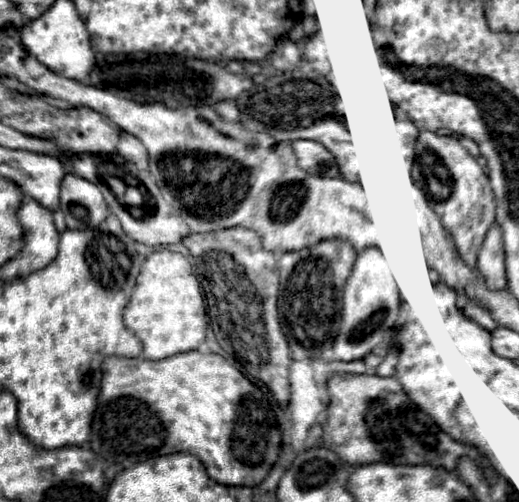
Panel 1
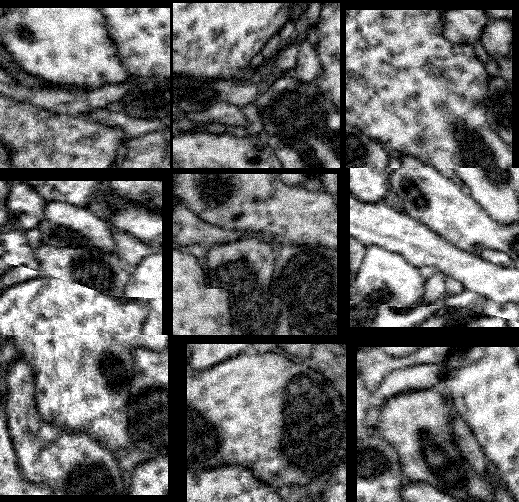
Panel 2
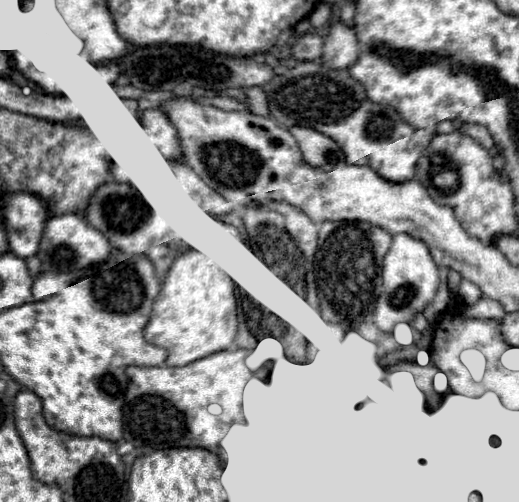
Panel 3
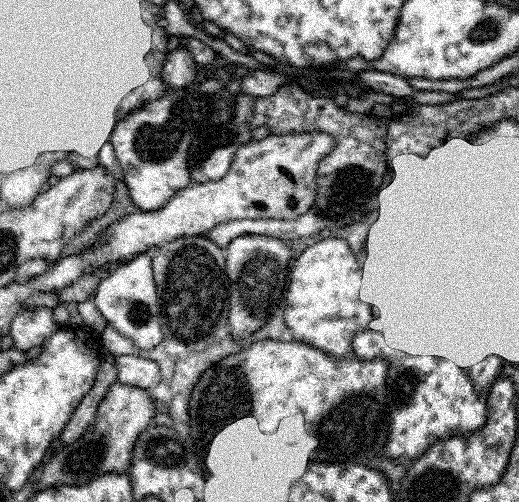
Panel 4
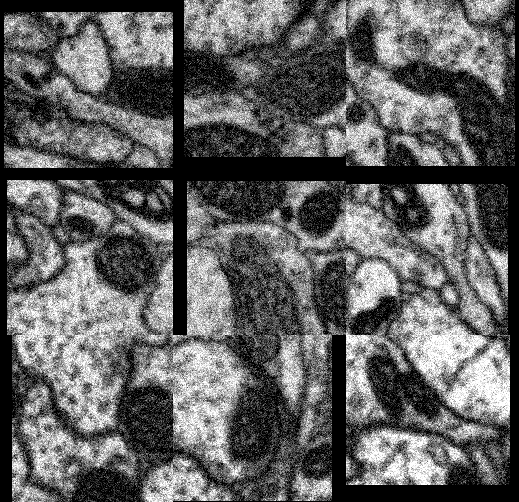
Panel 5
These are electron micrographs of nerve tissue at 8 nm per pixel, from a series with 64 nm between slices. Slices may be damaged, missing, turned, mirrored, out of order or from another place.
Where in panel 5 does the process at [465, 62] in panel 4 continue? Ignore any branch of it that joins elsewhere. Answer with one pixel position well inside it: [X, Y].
[85, 59]

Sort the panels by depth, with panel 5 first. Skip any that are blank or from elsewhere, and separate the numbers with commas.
5, 1, 3, 2, 4

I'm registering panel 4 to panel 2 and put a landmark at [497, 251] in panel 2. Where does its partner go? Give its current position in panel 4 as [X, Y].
[26, 257]

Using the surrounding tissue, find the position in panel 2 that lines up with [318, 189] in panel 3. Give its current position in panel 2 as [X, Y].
[282, 213]

